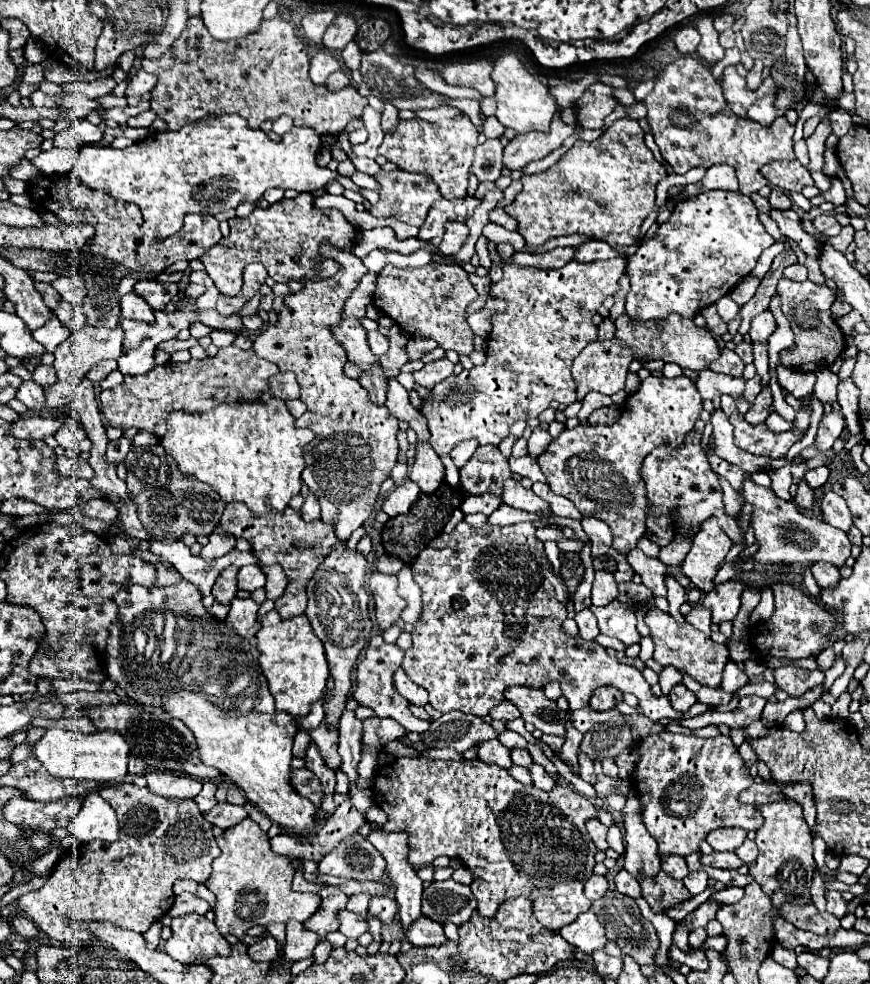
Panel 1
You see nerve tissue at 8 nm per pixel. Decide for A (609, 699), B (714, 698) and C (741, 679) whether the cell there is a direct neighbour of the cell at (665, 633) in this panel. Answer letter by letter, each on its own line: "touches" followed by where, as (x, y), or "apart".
A: apart
B: touches (698, 681)
C: touches (722, 672)

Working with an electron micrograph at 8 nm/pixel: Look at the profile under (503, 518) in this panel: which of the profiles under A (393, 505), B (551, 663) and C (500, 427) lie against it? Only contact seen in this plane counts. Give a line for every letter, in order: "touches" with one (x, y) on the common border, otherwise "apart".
A: apart
B: touches (509, 524)
C: apart

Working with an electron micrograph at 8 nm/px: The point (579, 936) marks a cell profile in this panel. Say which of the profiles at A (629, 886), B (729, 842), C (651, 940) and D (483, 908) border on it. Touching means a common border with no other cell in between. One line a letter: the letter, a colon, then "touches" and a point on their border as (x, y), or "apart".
A: apart
B: apart
C: touches (600, 922)
D: touches (574, 919)

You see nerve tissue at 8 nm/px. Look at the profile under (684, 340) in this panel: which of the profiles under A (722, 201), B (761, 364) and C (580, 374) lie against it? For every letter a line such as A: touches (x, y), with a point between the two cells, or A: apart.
A: touches (654, 320)
B: apart
C: touches (626, 345)

